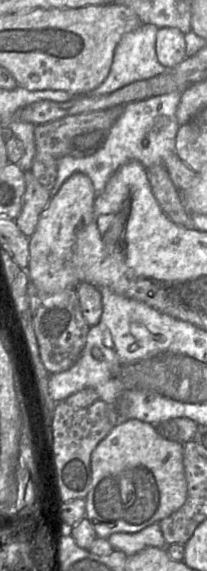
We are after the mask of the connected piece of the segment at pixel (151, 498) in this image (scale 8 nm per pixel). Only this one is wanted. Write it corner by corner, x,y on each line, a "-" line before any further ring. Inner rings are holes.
137,419
120,420
117,425
109,432
109,434
99,442
96,448
91,454
91,472
92,481
90,485
90,490
85,497
86,502
86,513
85,518
87,518
92,524
97,537
108,539
108,537
113,533
136,533
150,526
154,523
158,523
162,519
170,516
176,512
186,501
187,498
187,482
185,478
185,471
183,465
183,443
175,440
169,440
163,437
156,429
155,426
139,421

